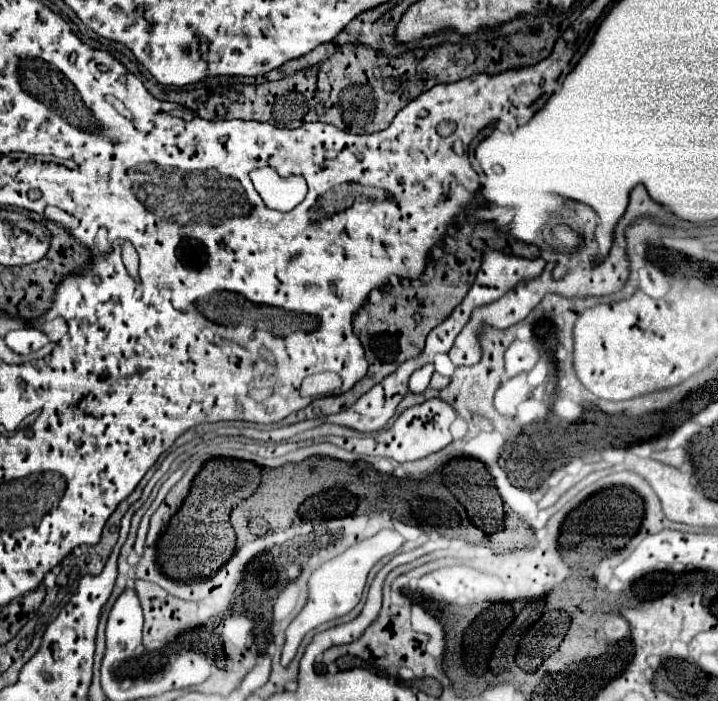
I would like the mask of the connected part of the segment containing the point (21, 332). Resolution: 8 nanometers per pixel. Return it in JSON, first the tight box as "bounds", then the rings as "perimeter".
{"bounds":[4,327,48,355],"perimeter":[[[22,327],[18,331],[10,331],[10,333],[6,333],[4,339],[6,339],[6,345],[14,353],[20,353],[20,355],[36,353],[36,351],[40,351],[48,343],[46,333],[42,333],[36,327]]]}

